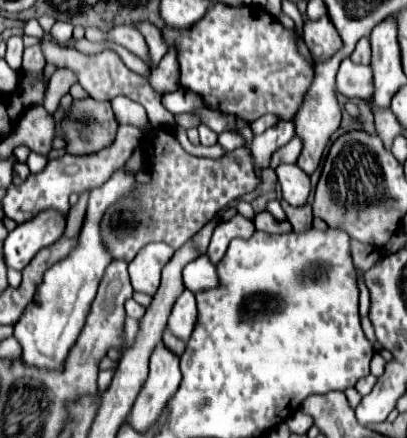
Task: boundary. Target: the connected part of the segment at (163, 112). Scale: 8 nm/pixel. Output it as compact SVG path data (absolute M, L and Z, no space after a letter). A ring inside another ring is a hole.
M41 41L41 51L43 51L47 63L53 63L59 69L71 69L77 75L77 81L83 85L83 89L89 95L93 95L95 99L113 99L117 95L125 95L125 97L129 97L129 99L133 99L133 101L137 101L145 107L149 121L155 129L157 127L159 129L161 127L165 127L165 129L175 127L175 117L161 105L161 95L151 89L149 81L143 75L127 69L127 65L121 61L121 57L115 51L103 49L101 53L87 55L87 53L77 51L77 49L61 49L53 41Z

